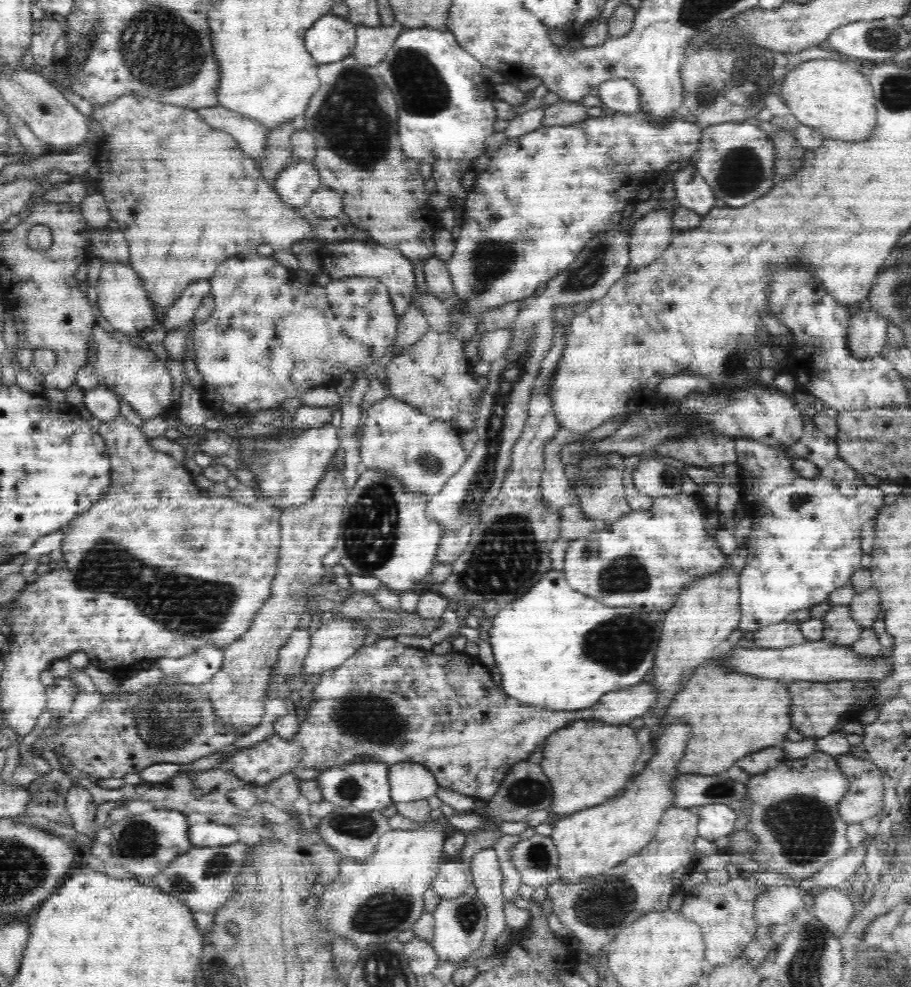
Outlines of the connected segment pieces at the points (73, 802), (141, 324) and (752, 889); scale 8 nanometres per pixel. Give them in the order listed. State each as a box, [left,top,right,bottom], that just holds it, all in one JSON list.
[[64,783,98,839],[95,260,156,336],[680,873,770,965]]

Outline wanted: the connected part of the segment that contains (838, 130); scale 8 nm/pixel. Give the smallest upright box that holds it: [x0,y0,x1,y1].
[778,60,876,140]

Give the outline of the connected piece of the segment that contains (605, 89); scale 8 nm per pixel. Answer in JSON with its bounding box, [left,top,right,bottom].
[597,78,641,115]

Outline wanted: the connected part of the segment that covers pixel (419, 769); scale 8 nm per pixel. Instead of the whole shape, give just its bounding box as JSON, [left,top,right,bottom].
[388,762,439,805]

